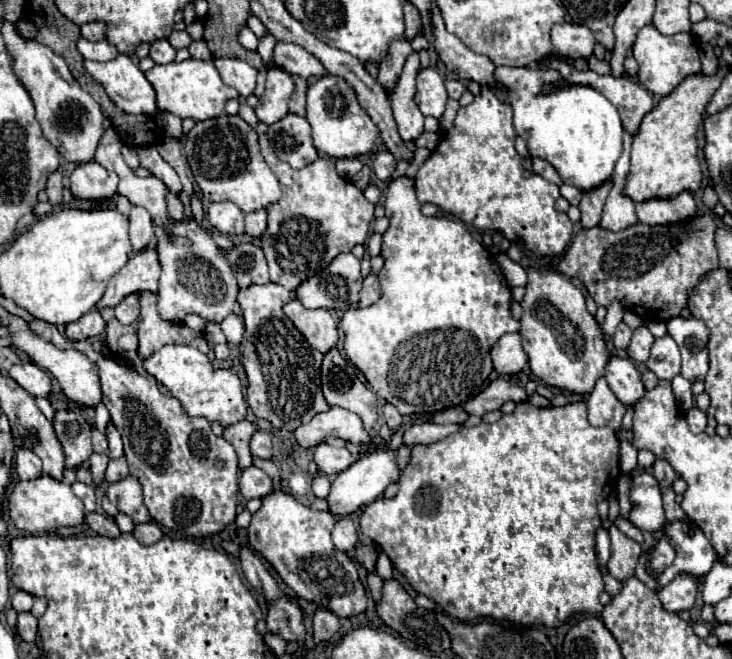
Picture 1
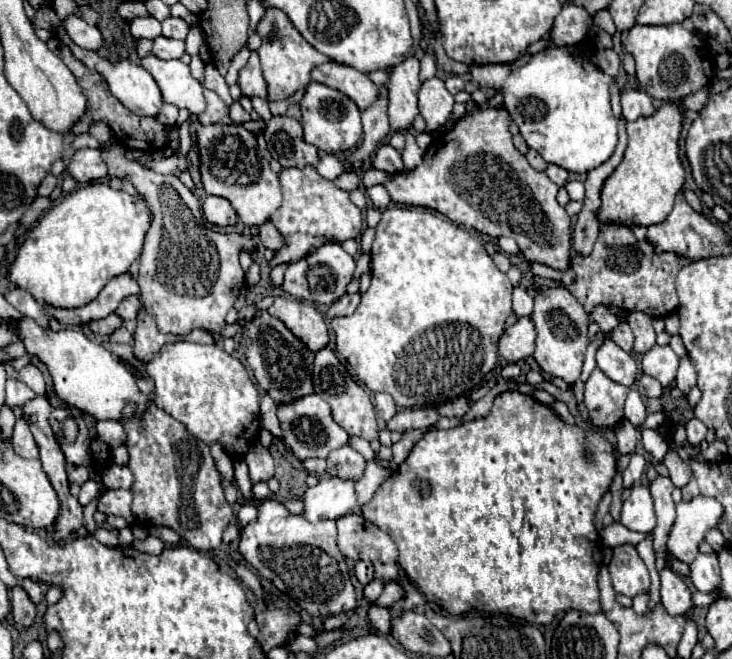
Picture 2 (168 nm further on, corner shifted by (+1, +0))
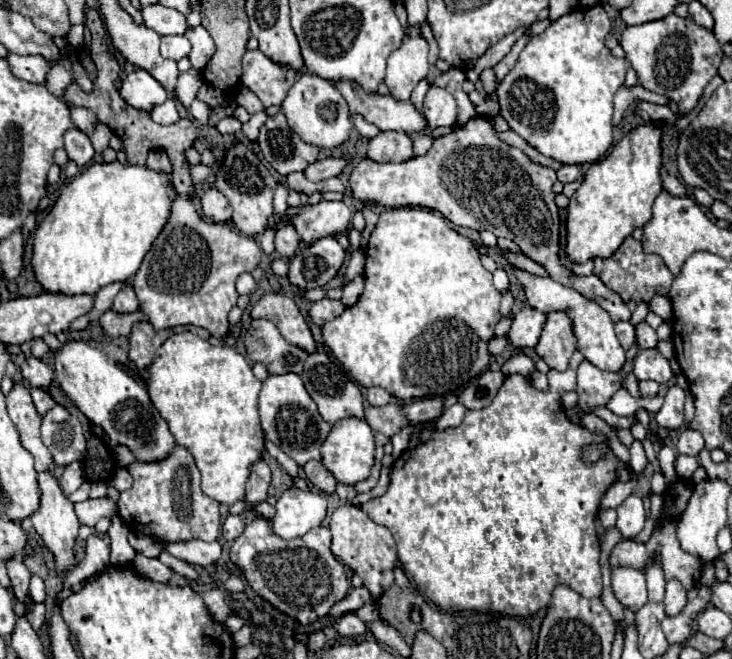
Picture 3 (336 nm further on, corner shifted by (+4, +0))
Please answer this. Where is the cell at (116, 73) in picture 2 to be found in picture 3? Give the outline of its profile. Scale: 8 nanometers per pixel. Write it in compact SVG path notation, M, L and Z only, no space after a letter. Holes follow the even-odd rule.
M137 69L123 81L121 97L135 109L151 111L155 105L161 105L169 99L169 91L147 71Z

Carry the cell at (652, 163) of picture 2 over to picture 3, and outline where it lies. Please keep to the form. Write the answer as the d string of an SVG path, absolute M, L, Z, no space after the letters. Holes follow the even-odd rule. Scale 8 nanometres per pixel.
M641 125L633 129L629 135L623 135L619 143L613 145L611 153L601 161L589 165L585 179L577 193L569 199L567 205L567 245L565 253L573 263L585 263L595 257L611 257L621 241L633 233L635 227L643 227L651 217L651 205L661 193L663 183L659 177L661 165L661 129L657 125Z

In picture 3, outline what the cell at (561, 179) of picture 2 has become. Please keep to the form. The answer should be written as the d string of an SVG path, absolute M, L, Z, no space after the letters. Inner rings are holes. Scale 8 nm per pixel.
M563 165L557 171L557 177L561 183L569 183L569 181L579 181L583 177L583 173L581 173L579 165Z

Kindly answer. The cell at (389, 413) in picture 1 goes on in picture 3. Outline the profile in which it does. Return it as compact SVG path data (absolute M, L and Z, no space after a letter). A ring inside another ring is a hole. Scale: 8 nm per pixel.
M369 387L367 389L367 401L371 405L387 405L391 401L391 395L383 387Z

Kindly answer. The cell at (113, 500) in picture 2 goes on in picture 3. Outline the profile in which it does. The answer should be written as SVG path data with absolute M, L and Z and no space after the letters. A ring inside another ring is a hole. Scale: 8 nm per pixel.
M87 499L83 503L75 503L75 515L81 525L93 527L101 517L115 517L117 505L109 499Z

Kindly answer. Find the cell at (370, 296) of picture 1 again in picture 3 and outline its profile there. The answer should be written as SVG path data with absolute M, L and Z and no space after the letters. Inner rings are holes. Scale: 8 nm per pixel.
M321 299L321 301L315 301L311 307L309 307L309 317L313 319L315 325L323 327L327 321L331 321L333 317L341 315L345 311L345 305L341 301L335 301L335 299Z

